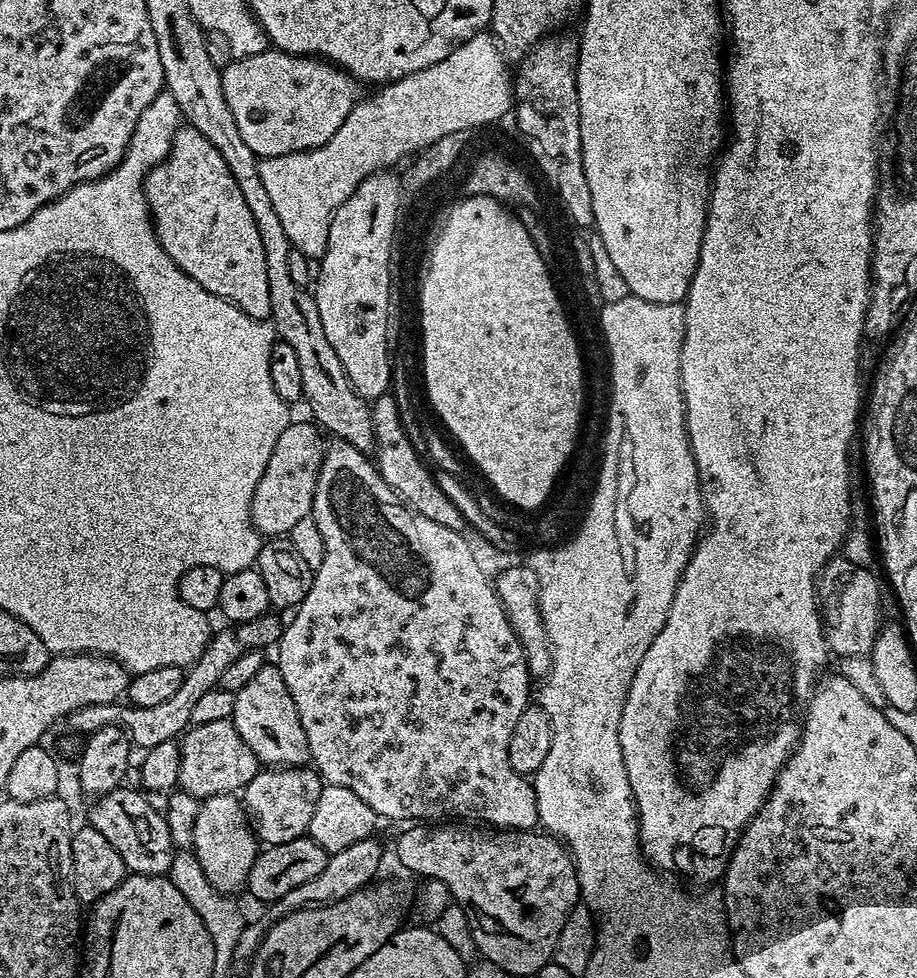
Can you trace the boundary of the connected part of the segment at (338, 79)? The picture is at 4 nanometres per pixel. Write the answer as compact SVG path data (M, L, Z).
M269 50L250 58L229 59L227 63L228 65L223 65L220 74L222 94L226 94L230 114L234 114L234 122L238 122L238 131L246 146L254 150L257 158L305 152L322 146L322 142L330 142L334 130L338 130L338 126L346 122L354 101L361 95L361 85L356 77L315 56L295 56L289 52Z

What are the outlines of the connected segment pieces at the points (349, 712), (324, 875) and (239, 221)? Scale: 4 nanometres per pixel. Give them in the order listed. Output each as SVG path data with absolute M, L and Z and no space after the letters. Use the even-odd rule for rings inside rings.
M333 439L324 449L322 466L318 470L318 482L314 490L311 516L314 518L314 522L318 522L318 530L322 533L322 542L326 542L326 558L322 558L322 566L318 566L314 570L310 594L306 594L304 601L291 613L292 621L289 624L287 621L283 625L278 641L280 653L274 657L274 663L279 668L282 679L284 679L286 686L290 690L290 698L294 698L294 706L298 706L300 725L302 726L302 730L306 730L306 742L308 743L308 755L311 767L319 772L320 779L325 784L346 786L346 790L354 790L354 794L358 794L358 798L362 798L362 802L366 802L366 806L370 806L370 810L374 810L377 817L383 819L385 816L388 820L408 820L404 822L479 822L481 825L491 826L496 830L511 830L514 832L527 832L535 829L540 822L538 818L536 789L525 777L519 776L517 772L513 772L510 766L510 733L514 730L515 724L518 723L518 717L522 714L522 710L526 710L530 706L530 688L528 692L530 677L528 675L528 667L524 661L522 646L518 642L518 638L506 618L504 607L498 598L493 581L490 579L490 576L484 573L483 566L476 561L476 556L472 553L471 546L463 540L465 537L454 530L446 530L446 526L438 526L438 522L430 522L430 518L422 518L422 514L418 514L415 510L408 507L397 496L395 490L390 486L386 486L386 482L380 476L375 463L365 453L354 450L354 446L350 446L345 440L338 439Z
M376 838L354 842L354 846L346 846L346 850L331 853L325 868L315 878L310 878L310 882L290 890L290 894L282 894L282 898L273 900L267 905L269 921L281 920L283 916L288 916L292 912L309 906L333 904L350 894L354 894L359 888L369 887L377 879L377 877L375 878L376 871L379 870L383 860L384 852L380 849L380 844Z
M187 126L177 128L167 158L148 171L144 180L144 197L162 250L166 250L181 270L190 274L198 286L210 290L210 294L239 306L250 314L250 318L266 320L271 317L270 282L266 282L266 258L262 238L258 238L258 226L254 226L254 214L250 214L246 207L246 198L242 198L238 182L234 182L230 166L226 166L222 154L218 154L198 130Z

